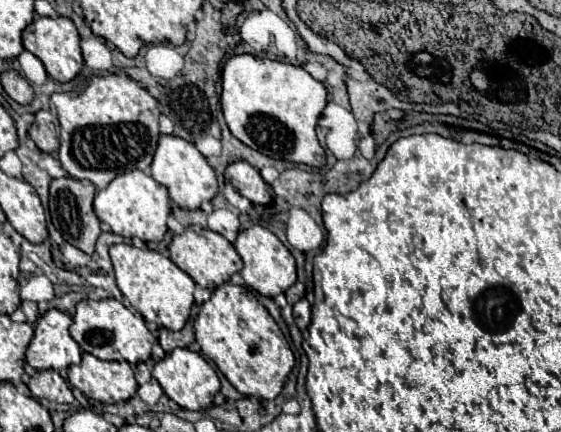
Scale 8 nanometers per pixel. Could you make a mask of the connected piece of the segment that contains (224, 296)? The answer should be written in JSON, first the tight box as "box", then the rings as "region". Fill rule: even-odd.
{"box":[194,283,294,399],"region":[[[232,283],[220,285],[212,297],[202,303],[194,321],[194,331],[202,353],[216,363],[224,377],[242,395],[254,395],[260,399],[278,397],[284,379],[294,367],[294,355],[286,337],[250,287]]]}

